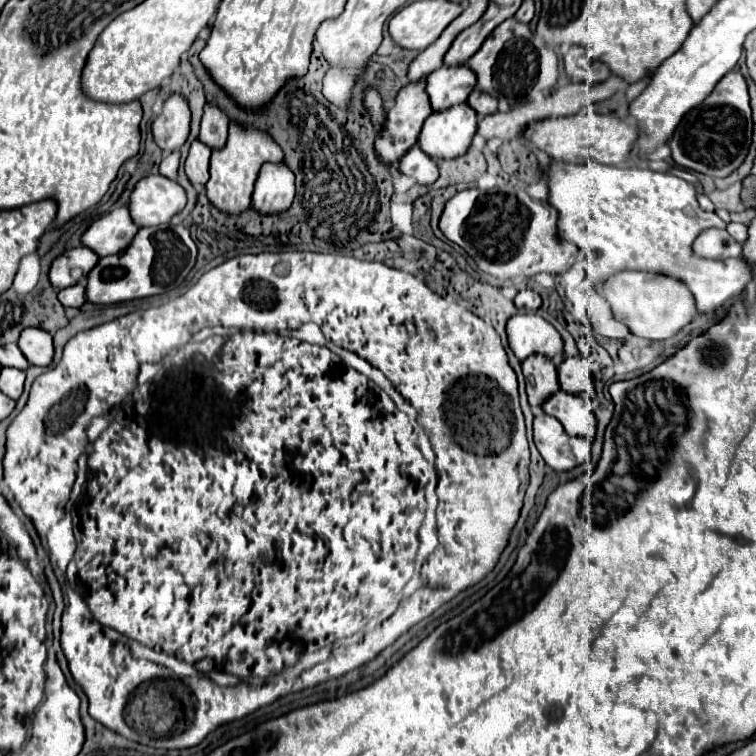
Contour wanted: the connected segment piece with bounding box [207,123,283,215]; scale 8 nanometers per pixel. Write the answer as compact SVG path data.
M235 123L229 127L229 139L223 147L223 151L215 151L211 155L211 179L207 181L207 199L209 203L227 215L239 215L249 209L251 205L251 193L255 179L259 175L259 169L263 163L281 163L283 151L279 151L279 145L261 131L255 129L243 129Z

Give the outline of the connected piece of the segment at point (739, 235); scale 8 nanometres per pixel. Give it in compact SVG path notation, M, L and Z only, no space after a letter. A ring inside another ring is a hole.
M729 223L727 225L727 233L731 233L731 237L737 243L743 243L747 239L747 227L743 223Z

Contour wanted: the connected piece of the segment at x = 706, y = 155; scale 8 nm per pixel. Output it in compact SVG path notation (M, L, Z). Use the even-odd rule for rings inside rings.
M737 71L727 73L711 91L711 95L695 109L691 109L675 129L669 149L679 167L689 167L711 177L731 175L745 159L751 145L751 107L745 77Z

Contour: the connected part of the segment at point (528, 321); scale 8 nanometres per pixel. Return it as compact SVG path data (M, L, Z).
M519 313L509 319L507 339L511 351L521 363L531 355L543 355L559 365L563 355L563 339L557 329L533 313Z

